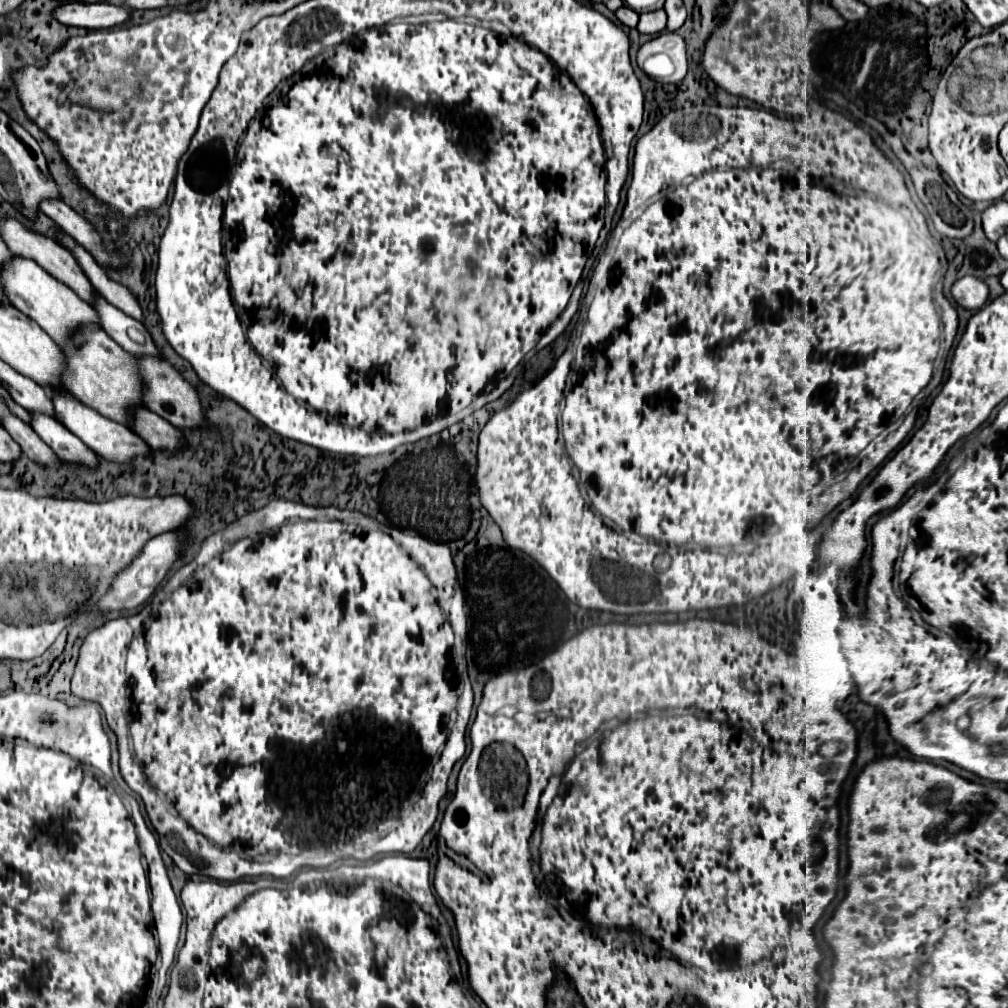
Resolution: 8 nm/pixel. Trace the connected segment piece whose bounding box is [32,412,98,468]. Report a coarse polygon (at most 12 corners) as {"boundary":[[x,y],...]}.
{"boundary":[[32,412],[32,428],[68,464],[96,468],[92,452],[58,420]]}

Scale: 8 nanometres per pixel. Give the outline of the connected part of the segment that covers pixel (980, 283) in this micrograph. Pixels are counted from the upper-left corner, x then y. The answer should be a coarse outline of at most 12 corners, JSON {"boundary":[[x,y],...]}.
{"boundary":[[964,276],[952,286],[958,306],[978,310],[990,298],[982,278]]}

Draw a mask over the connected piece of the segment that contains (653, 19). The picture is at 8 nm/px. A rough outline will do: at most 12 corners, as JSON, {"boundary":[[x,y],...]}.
{"boundary":[[666,12],[640,14],[638,32],[660,34],[666,30]]}

